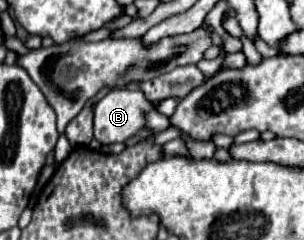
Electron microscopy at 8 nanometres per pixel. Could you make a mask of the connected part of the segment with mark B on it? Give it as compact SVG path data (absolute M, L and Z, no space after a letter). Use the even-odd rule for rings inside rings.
M112 89L96 105L94 137L102 143L126 143L146 127L146 115L154 105L142 91Z

